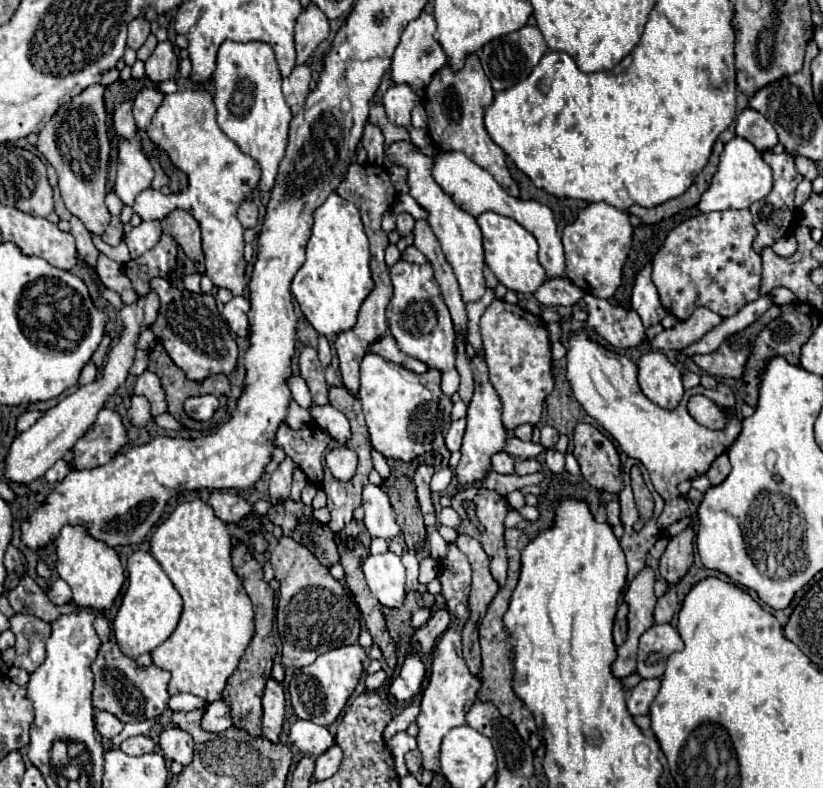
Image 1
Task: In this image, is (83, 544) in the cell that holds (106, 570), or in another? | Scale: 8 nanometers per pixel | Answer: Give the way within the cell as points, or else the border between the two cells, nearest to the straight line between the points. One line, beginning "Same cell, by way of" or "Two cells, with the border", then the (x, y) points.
Same cell, by way of (102, 574)

